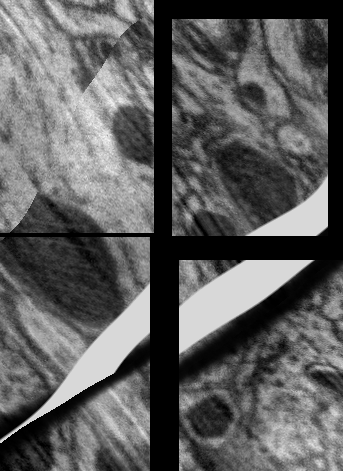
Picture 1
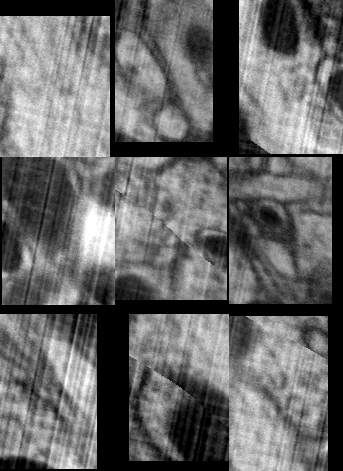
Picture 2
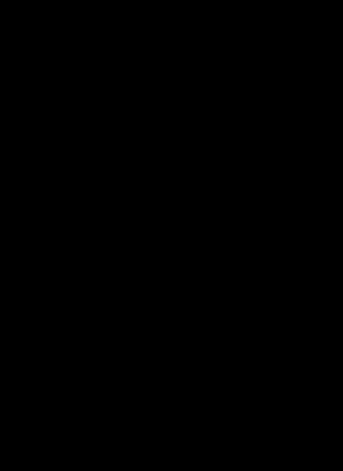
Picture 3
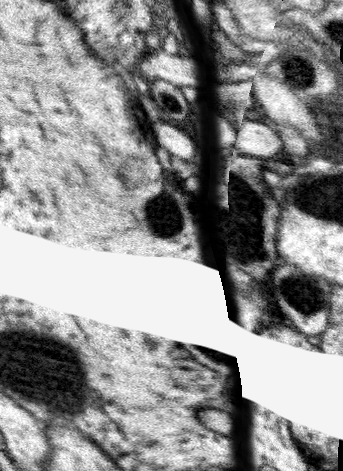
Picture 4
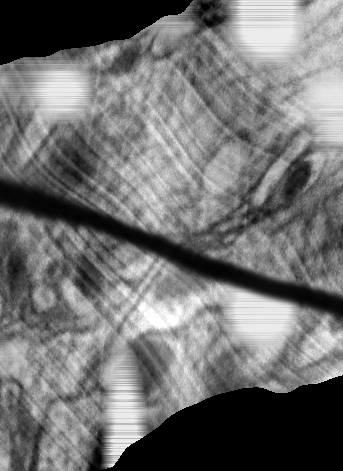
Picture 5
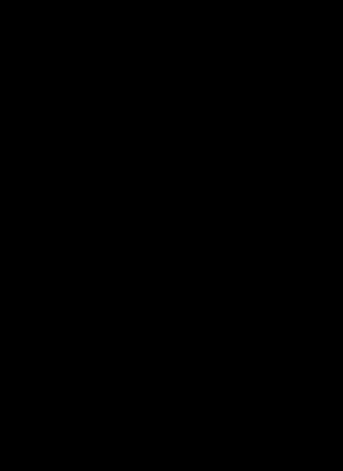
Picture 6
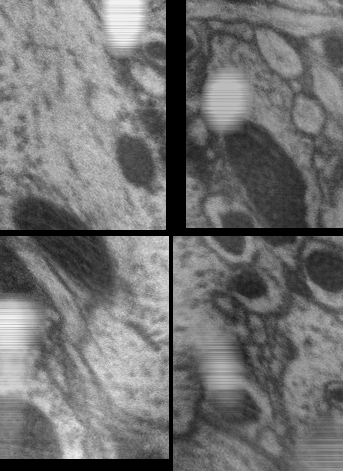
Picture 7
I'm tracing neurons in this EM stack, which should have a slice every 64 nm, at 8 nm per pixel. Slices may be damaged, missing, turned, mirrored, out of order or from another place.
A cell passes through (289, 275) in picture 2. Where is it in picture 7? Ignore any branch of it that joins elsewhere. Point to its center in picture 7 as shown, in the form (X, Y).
(151, 80)

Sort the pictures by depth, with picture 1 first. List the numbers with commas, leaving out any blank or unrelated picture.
1, 2, 4, 7, 5

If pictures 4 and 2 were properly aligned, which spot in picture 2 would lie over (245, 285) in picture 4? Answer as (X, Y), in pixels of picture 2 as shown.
(50, 278)

